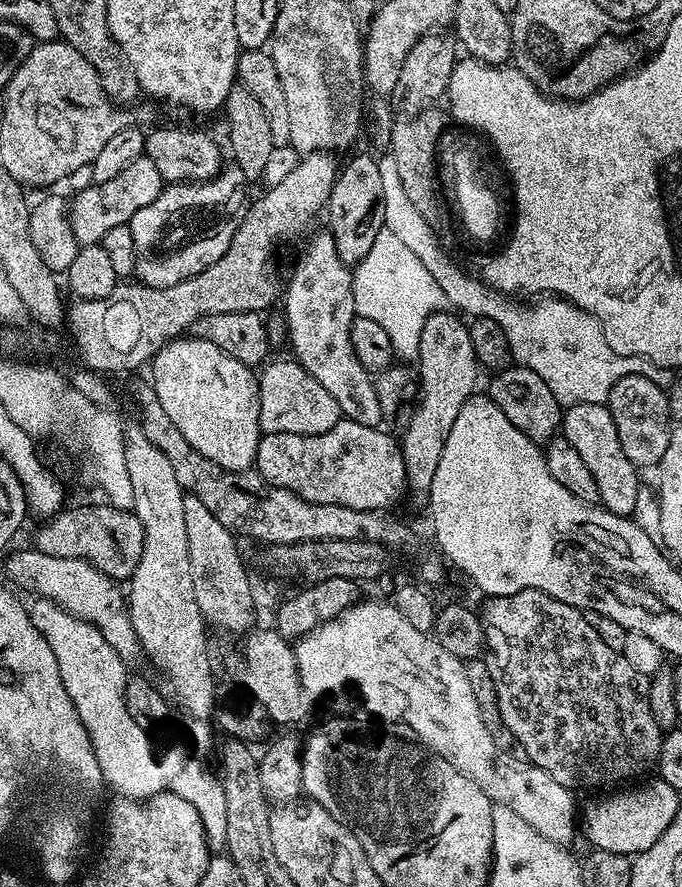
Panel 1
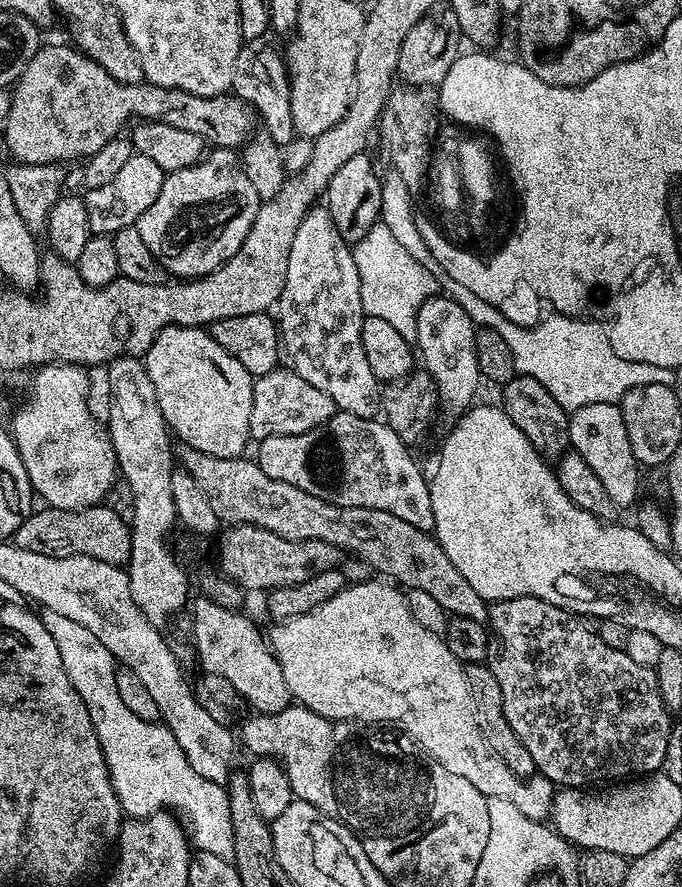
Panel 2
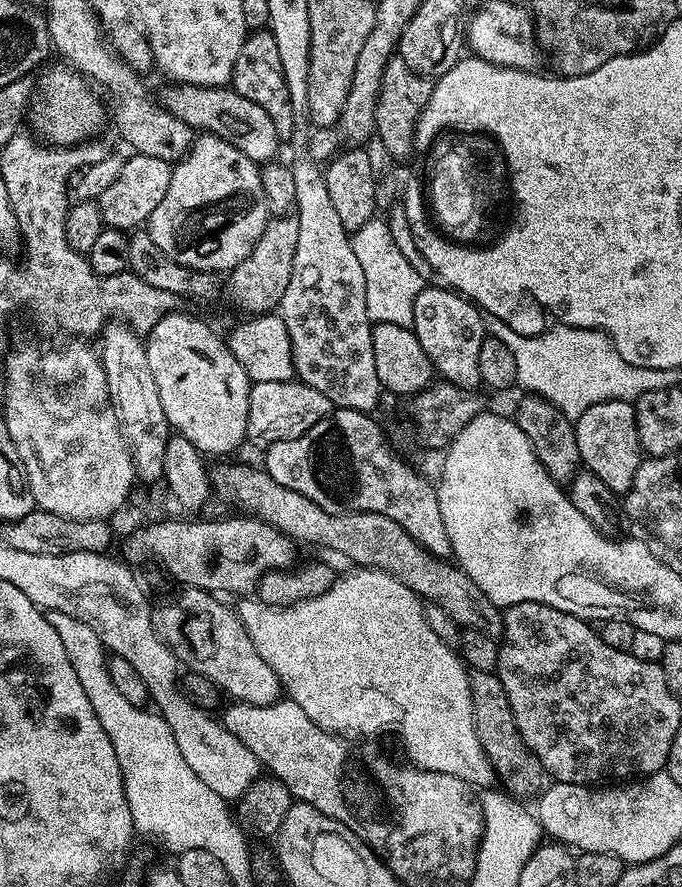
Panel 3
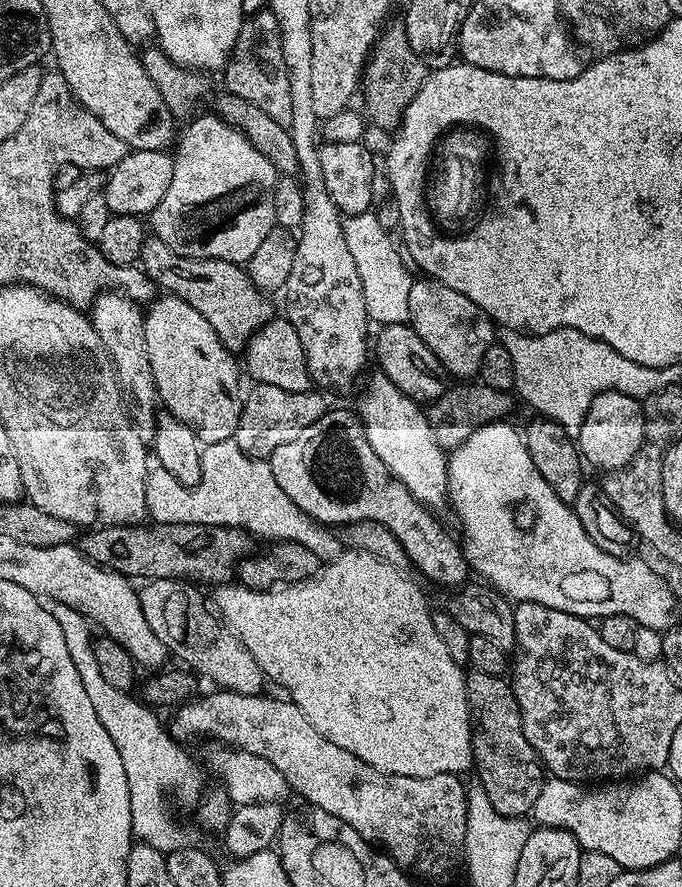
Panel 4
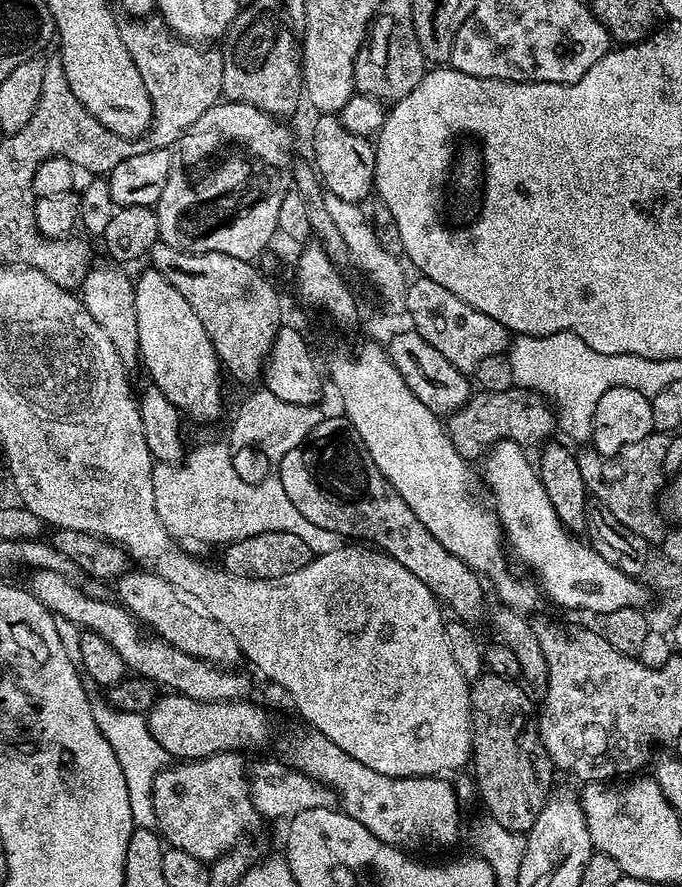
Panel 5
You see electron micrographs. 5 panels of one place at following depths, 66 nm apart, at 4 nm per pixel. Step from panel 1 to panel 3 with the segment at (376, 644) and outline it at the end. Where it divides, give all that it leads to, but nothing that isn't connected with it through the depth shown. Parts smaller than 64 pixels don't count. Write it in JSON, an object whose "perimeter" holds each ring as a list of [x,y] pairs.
{"perimeter":[[[356,566],[344,575],[337,575],[336,581],[322,594],[318,594],[314,598],[306,598],[302,602],[263,604],[262,601],[255,598],[244,598],[239,601],[239,604],[238,615],[254,650],[260,655],[262,662],[266,662],[266,666],[270,666],[274,670],[287,699],[302,706],[302,711],[306,714],[306,718],[310,718],[310,722],[314,722],[322,730],[343,734],[348,738],[364,738],[360,736],[368,736],[371,732],[380,732],[383,728],[396,727],[396,732],[400,735],[401,742],[404,743],[404,752],[409,756],[407,759],[415,767],[425,768],[427,772],[441,772],[457,776],[480,790],[493,783],[492,763],[482,750],[474,726],[474,710],[470,702],[470,682],[468,681],[469,669],[454,651],[453,645],[442,642],[442,638],[438,638],[438,634],[434,634],[434,630],[430,630],[430,622],[426,622],[424,617],[424,604],[416,592],[410,590],[410,586],[402,586],[402,582],[398,582],[398,578],[394,578],[392,573],[383,572],[377,568]]]}

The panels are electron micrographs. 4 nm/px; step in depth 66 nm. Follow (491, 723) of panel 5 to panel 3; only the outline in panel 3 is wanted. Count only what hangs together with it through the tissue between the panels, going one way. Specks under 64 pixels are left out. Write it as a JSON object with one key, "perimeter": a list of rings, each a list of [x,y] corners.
{"perimeter":[[[469,671],[468,681],[476,733],[486,758],[492,763],[492,771],[498,784],[500,780],[499,787],[513,798],[532,795],[535,797],[545,783],[546,773],[538,758],[530,750],[530,746],[526,746],[514,722],[514,714],[510,710],[510,702],[506,698],[506,690],[499,676],[495,672]]]}

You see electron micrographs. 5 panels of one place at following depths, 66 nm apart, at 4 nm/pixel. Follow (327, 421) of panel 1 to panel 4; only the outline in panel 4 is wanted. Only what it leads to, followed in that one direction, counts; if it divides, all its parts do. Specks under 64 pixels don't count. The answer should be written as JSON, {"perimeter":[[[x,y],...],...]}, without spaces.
{"perimeter":[[[256,384],[252,389],[247,389],[242,400],[240,421],[236,427],[234,439],[246,455],[254,459],[268,460],[278,446],[286,446],[286,442],[294,442],[306,426],[314,426],[318,418],[322,418],[329,411],[327,404],[316,390],[306,392],[290,392],[278,390],[278,386],[269,384]]]}

